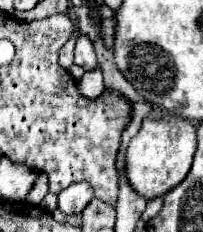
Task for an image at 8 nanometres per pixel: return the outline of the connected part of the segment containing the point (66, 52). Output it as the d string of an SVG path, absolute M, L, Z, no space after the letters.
M74 31L74 33L72 33L72 37L66 41L66 45L64 45L60 50L59 63L66 70L74 64L76 39L78 39L78 31Z

